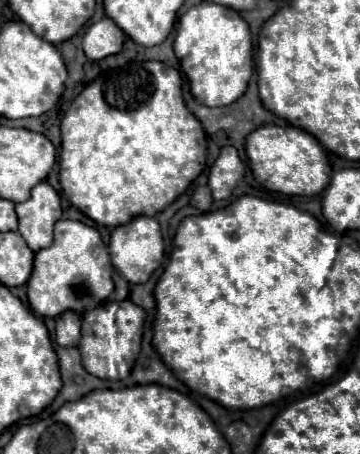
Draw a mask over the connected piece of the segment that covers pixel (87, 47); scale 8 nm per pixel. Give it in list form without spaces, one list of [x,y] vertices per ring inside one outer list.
[[[103,17],[101,21],[89,25],[83,35],[83,51],[91,61],[99,61],[119,53],[123,43],[125,33],[109,17]]]

